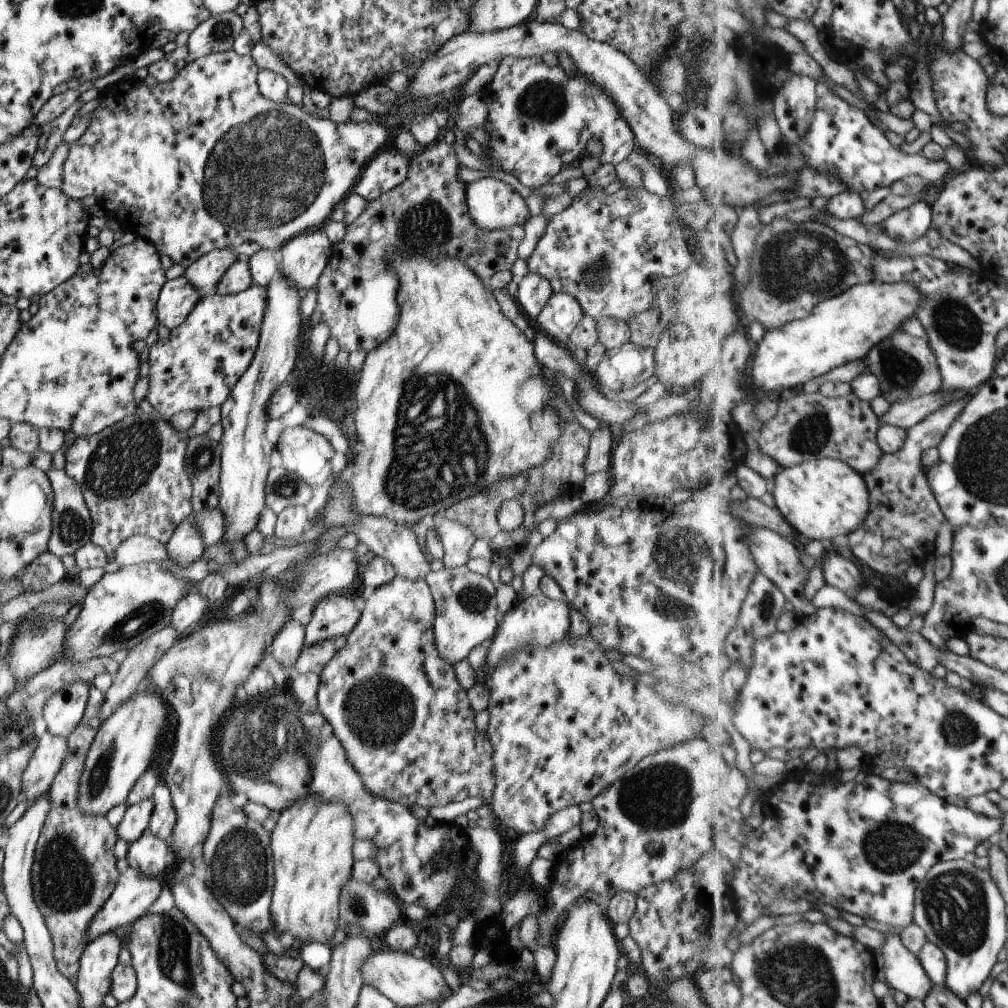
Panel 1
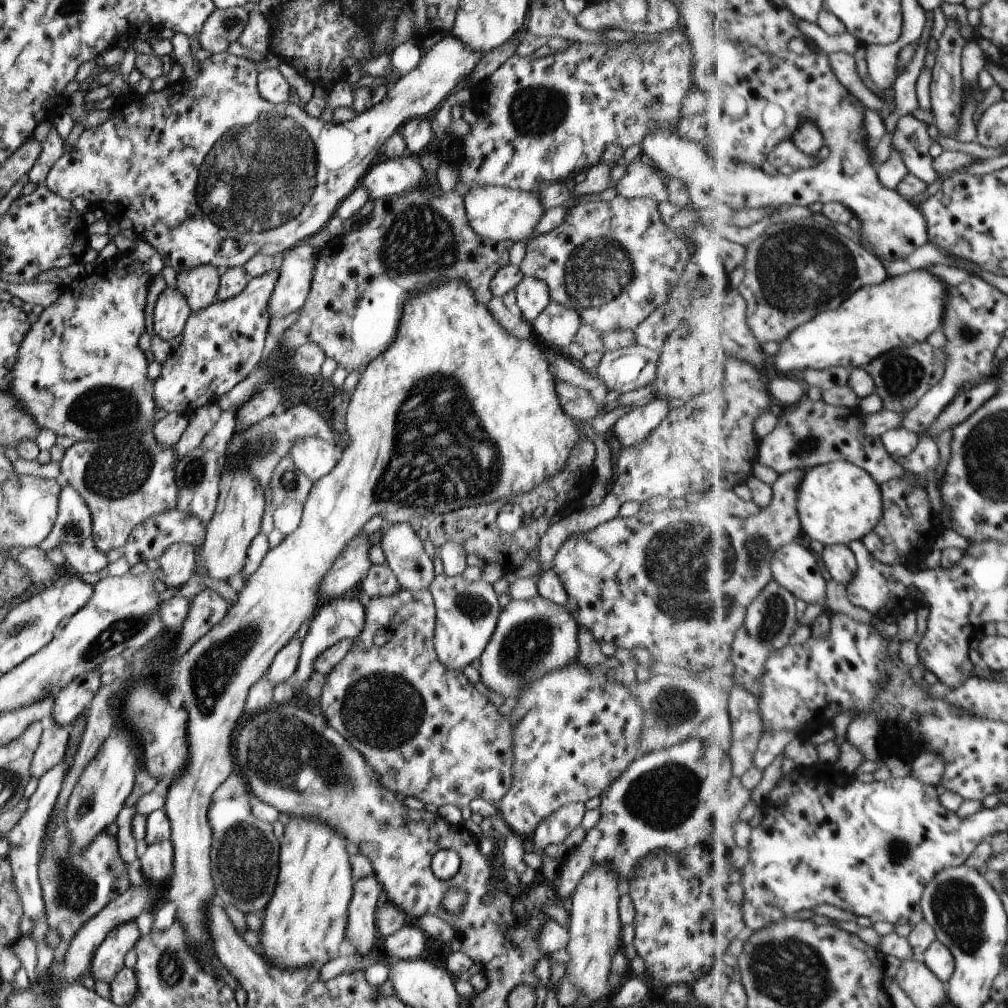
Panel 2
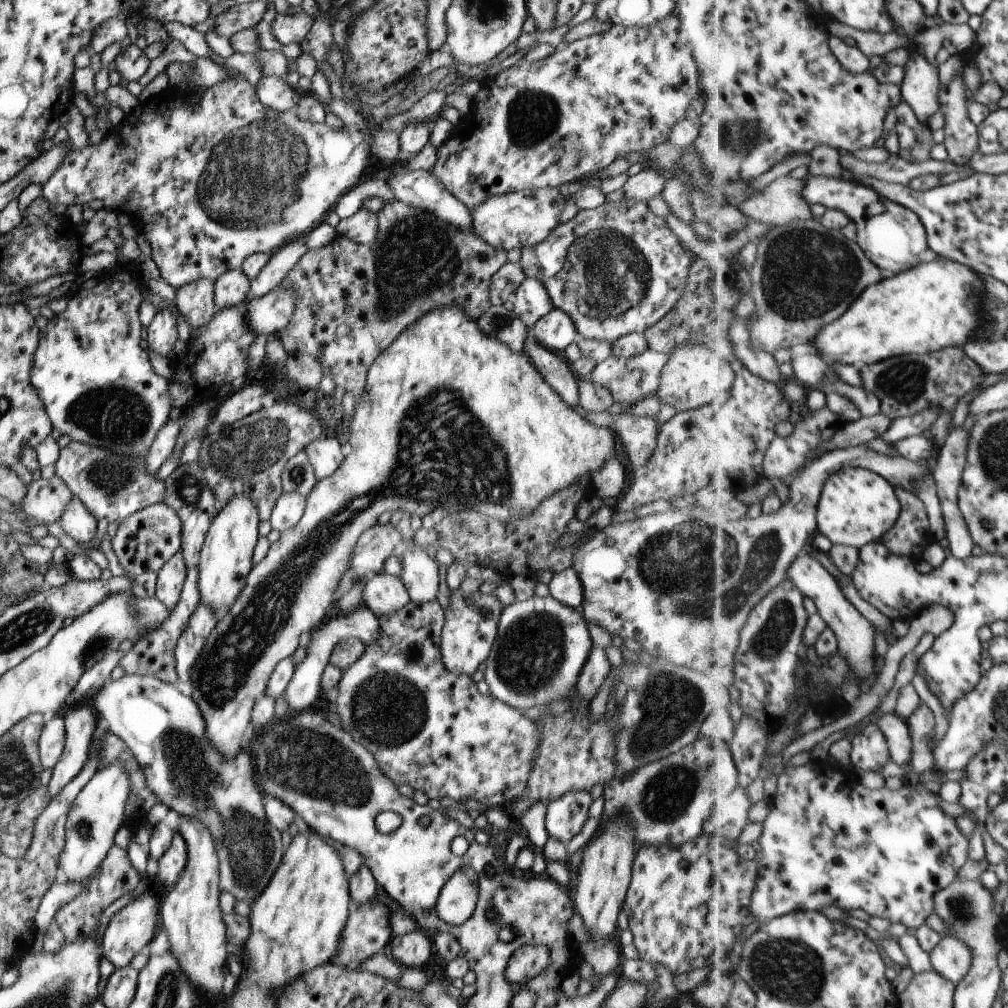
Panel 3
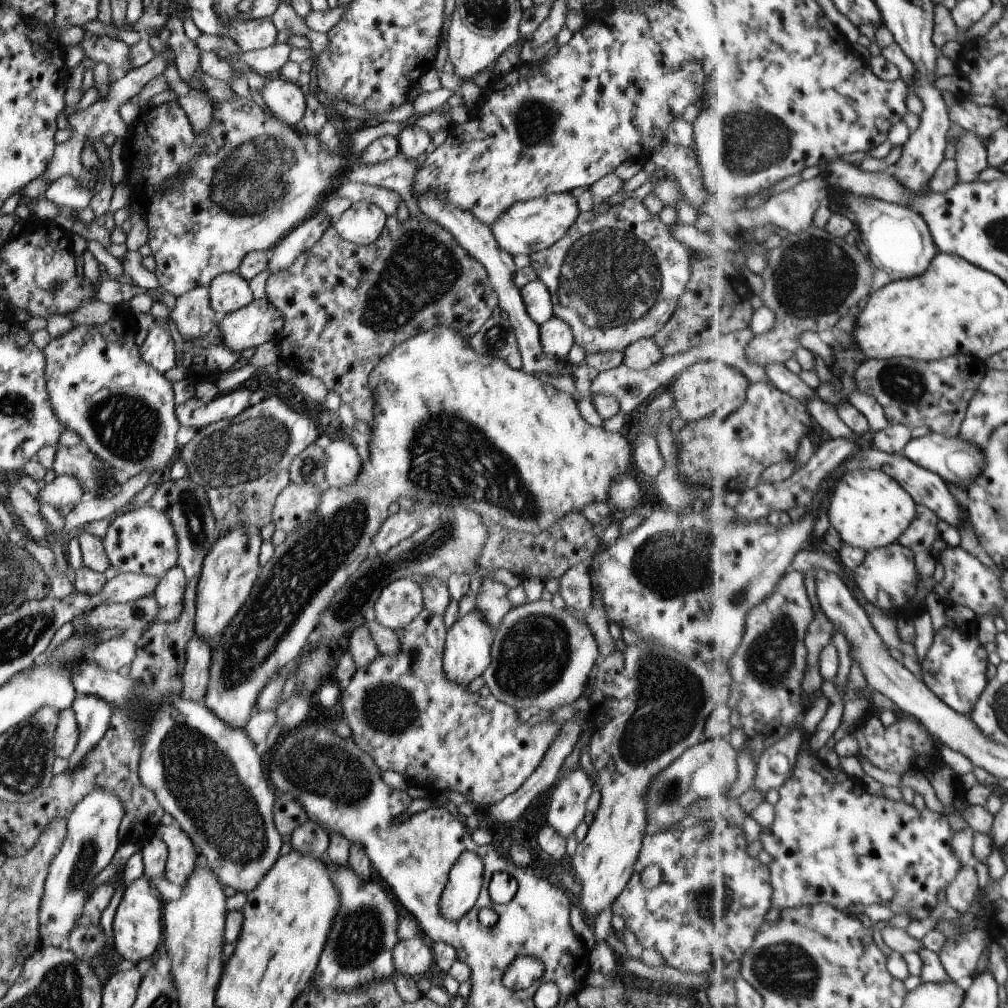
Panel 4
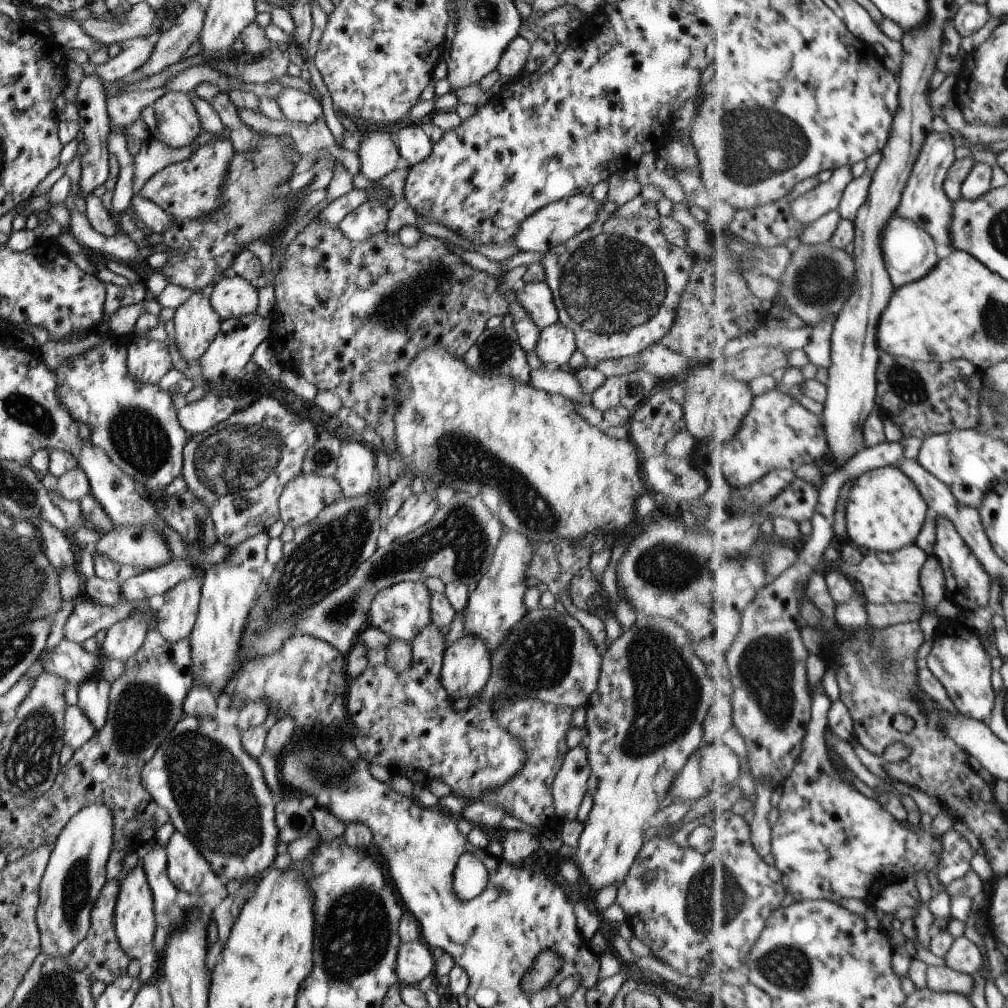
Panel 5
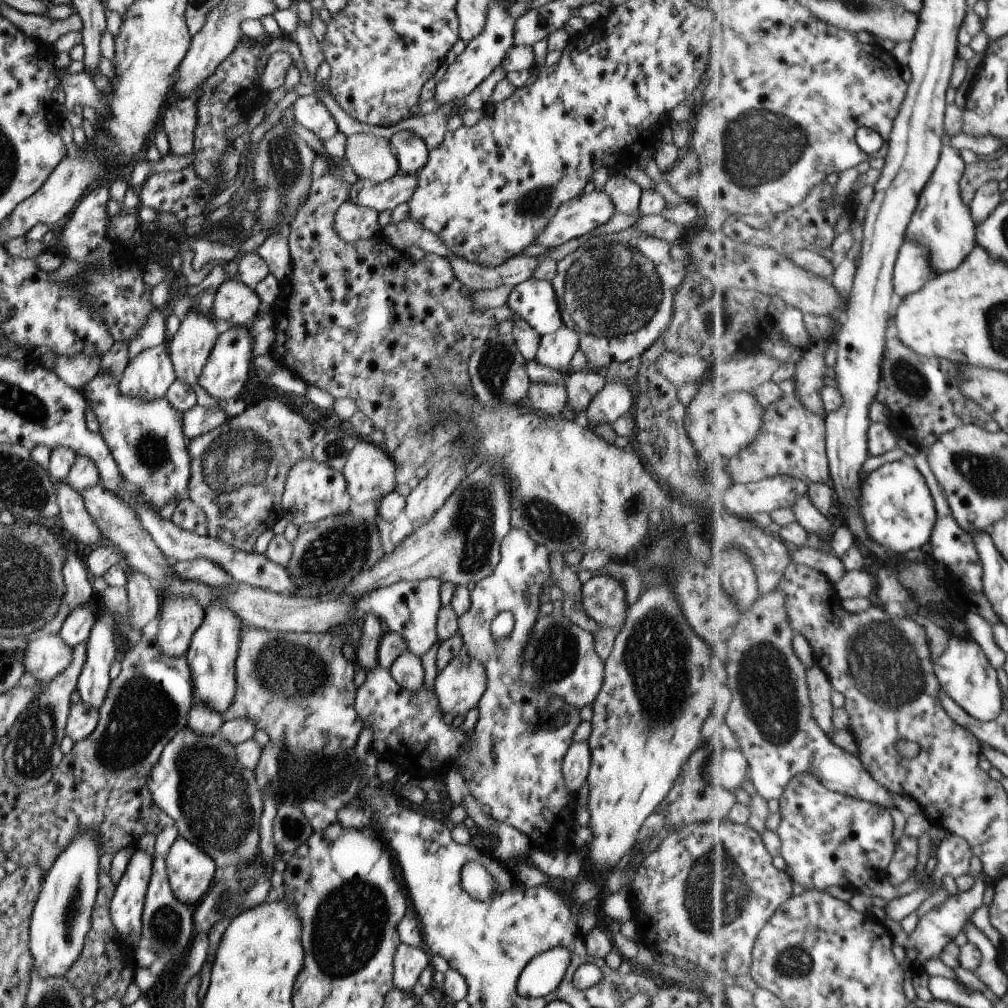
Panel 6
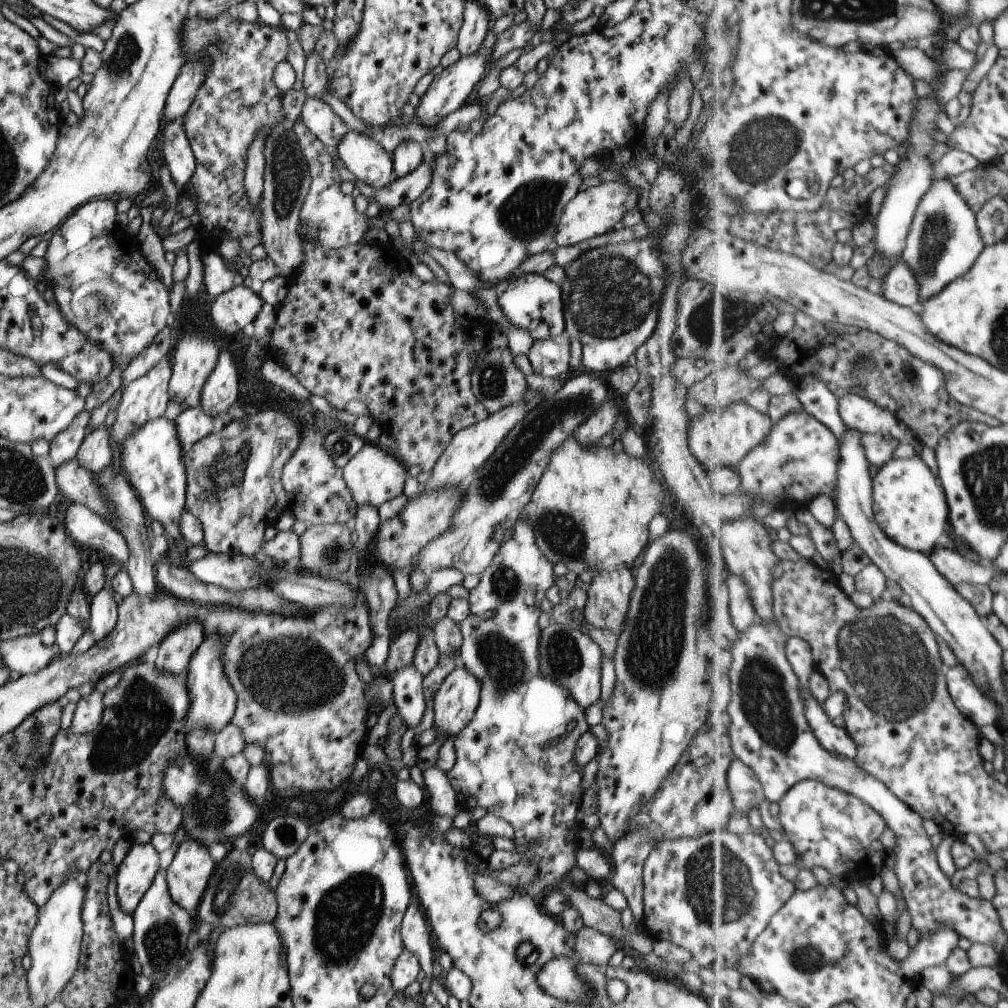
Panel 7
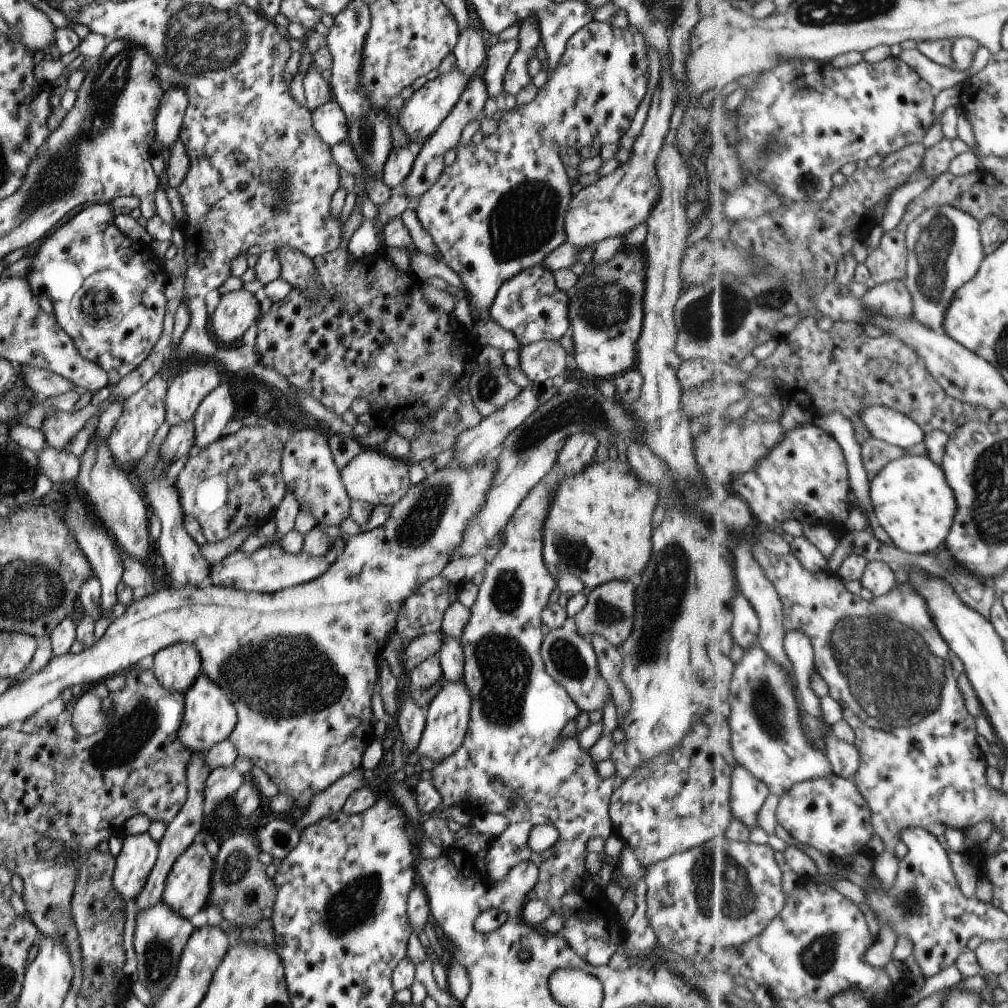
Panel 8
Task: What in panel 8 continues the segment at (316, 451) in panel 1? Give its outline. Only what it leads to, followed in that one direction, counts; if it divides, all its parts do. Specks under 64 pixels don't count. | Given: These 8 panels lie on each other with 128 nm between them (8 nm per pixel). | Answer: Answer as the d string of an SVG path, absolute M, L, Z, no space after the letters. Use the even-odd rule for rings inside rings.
M363 451L340 472L342 484L351 501L364 501L372 506L396 504L410 490L410 463L404 458L392 457L385 451Z

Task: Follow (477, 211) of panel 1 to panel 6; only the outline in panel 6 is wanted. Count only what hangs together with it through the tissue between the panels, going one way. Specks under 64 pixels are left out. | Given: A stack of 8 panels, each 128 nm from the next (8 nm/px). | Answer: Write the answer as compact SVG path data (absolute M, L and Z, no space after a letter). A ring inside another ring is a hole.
M598 189L580 193L558 208L535 244L552 249L605 225L614 214L612 198Z

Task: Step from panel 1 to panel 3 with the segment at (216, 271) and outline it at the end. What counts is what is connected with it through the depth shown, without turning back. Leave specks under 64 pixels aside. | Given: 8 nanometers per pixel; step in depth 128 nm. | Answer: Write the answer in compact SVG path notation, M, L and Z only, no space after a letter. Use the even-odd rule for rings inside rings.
M200 278L176 291L175 304L192 329L202 328L212 320L214 312L214 281Z

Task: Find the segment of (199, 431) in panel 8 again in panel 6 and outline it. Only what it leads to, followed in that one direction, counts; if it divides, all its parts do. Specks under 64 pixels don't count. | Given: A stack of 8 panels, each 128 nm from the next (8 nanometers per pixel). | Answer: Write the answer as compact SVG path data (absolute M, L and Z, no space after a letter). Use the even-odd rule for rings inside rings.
M250 325L232 327L218 336L218 340L208 357L208 362L198 377L198 384L210 396L218 399L221 404L233 400L248 380L248 374L250 374L250 368L253 364L252 344L254 344L249 330Z

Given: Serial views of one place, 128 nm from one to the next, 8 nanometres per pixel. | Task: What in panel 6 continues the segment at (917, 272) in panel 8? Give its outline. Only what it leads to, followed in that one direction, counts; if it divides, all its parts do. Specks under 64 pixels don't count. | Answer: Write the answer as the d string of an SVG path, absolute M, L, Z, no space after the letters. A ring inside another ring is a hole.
M946 141L937 173L922 192L921 205L910 224L909 236L926 246L937 275L958 270L966 262L966 258L978 248L977 219L974 218L971 206L963 198L961 188L966 169L967 164L960 150L956 150Z

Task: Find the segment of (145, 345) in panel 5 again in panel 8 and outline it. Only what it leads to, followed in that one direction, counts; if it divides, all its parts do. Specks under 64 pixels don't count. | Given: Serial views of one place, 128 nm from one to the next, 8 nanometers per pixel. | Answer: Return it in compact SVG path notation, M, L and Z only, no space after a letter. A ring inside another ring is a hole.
M157 373L137 393L124 399L122 416L116 422L116 426L112 428L112 432L106 440L112 458L114 458L116 464L124 467L124 469L129 466L135 467L138 464L139 460L148 452L154 434L158 432L158 428L166 420L164 398L166 398L169 383L169 380Z

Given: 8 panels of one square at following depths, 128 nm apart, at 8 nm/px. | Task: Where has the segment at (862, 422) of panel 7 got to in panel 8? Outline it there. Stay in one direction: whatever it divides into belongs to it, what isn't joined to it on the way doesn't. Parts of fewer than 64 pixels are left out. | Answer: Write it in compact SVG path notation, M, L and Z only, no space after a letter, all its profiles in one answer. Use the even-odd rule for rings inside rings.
M870 406L862 412L868 430L877 439L911 450L925 442L928 429L920 426L914 417L887 406Z

